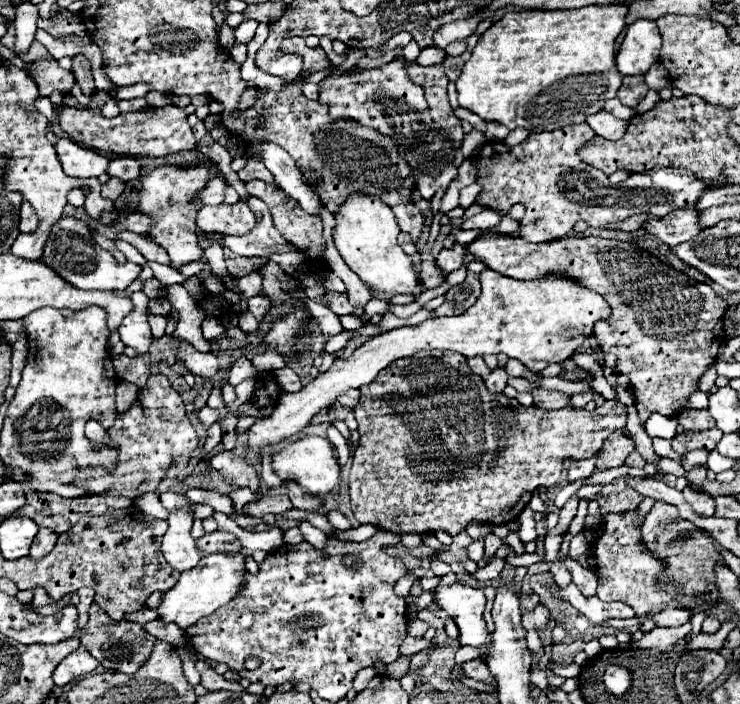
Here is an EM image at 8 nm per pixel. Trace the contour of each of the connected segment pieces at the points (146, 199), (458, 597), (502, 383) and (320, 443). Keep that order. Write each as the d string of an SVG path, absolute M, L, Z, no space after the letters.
M158 167L152 173L142 177L142 193L140 193L140 203L138 211L148 213L154 217L150 235L152 239L162 245L170 259L172 267L180 267L188 261L202 259L202 249L198 247L198 235L196 235L196 213L198 207L188 205L192 195L206 185L208 179L212 179L216 173L208 167Z
M454 583L452 587L436 587L434 593L438 607L442 607L458 623L460 643L478 649L480 659L484 661L484 657L488 657L492 633L488 631L486 621L482 617L486 605L482 589Z
M496 367L494 371L490 371L490 375L486 377L484 383L486 383L488 391L498 393L498 391L504 391L504 387L506 387L506 379L508 379L506 369L504 369L504 367Z
M306 437L306 439L300 439L296 443L284 445L274 455L272 467L280 475L280 479L284 479L284 481L292 479L292 481L300 483L314 497L318 497L318 495L324 497L324 495L332 493L332 485L336 485L340 479L340 465L334 457L334 449L330 445L330 441L324 437Z

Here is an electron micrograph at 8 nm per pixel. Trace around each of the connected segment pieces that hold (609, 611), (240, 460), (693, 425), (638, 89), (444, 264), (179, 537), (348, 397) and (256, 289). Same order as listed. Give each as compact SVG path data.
M570 583L566 589L552 587L552 593L558 599L572 603L582 615L586 615L594 623L602 623L604 619L612 619L612 617L616 617L616 619L634 619L636 617L634 609L624 603L602 603L598 597L584 597L576 589L574 583Z
M220 451L216 455L212 455L210 459L212 467L216 471L222 473L222 477L238 487L250 487L252 491L256 491L260 487L258 475L252 467L250 461L246 461L244 457L238 457L234 451Z
M684 409L676 415L676 419L684 431L706 431L714 427L714 421L706 409Z
M626 75L622 79L622 87L618 89L616 97L622 101L622 105L626 105L630 109L636 109L636 105L646 95L646 91L648 91L648 85L644 83L642 75L632 75L632 77Z
M456 243L452 249L442 249L436 257L436 263L438 267L442 267L442 271L450 273L454 269L460 269L464 265L464 259L466 259L466 249Z
M172 511L168 517L168 531L162 539L162 553L168 565L176 571L188 571L202 559L202 553L196 549L196 543L190 535L194 517L190 511Z
M350 389L350 391L346 391L344 395L340 395L338 403L340 403L342 407L354 409L354 405L358 405L358 403L360 403L360 391L358 391L358 389Z
M254 269L250 275L244 275L238 279L238 287L240 287L240 299L242 301L248 301L250 297L258 295L262 291L262 281L260 281L260 275L258 271Z

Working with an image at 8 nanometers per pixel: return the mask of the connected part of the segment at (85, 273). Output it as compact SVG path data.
M60 217L56 225L52 225L52 233L46 241L42 259L50 269L56 269L64 281L76 285L76 289L126 289L142 271L140 265L124 263L120 265L110 251L102 249L90 235L88 223L74 217Z

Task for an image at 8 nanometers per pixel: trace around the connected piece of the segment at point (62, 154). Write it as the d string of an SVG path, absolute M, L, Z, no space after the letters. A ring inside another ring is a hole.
M68 137L58 139L56 153L64 173L70 177L100 177L102 173L106 173L110 163L110 159L100 151L80 147Z

